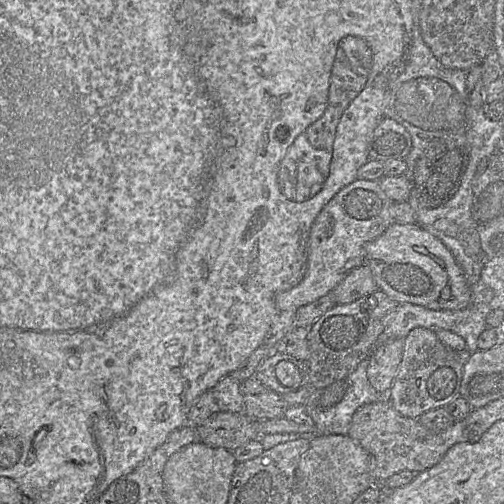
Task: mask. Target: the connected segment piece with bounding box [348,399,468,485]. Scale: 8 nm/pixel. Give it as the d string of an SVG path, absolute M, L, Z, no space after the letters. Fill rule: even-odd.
M387 399L358 409L348 434L370 454L375 485L404 470L414 473L428 470L440 462L451 447L468 442L465 419L455 421L443 432L433 433L417 420L401 415Z

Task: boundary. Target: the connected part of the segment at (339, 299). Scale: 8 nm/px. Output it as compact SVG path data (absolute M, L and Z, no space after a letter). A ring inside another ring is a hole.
M362 265L354 269L334 289L335 304L349 304L378 290L371 269Z

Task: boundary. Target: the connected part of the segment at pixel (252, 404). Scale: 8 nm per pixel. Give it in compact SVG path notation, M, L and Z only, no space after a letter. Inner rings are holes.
M252 377L241 386L244 413L256 420L279 419L286 416L290 407L283 397Z

